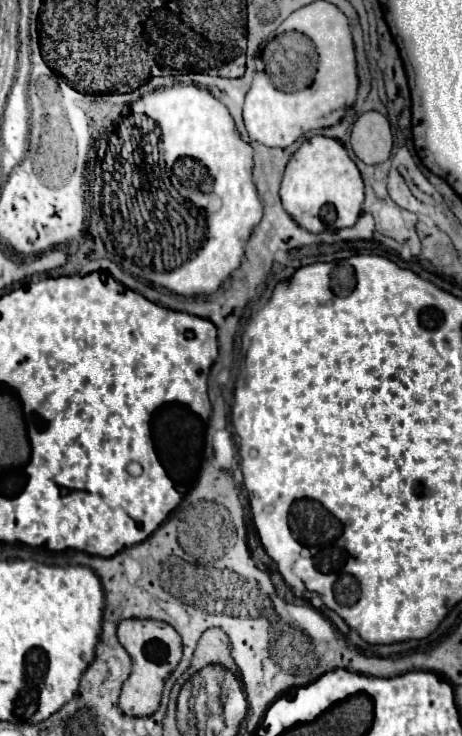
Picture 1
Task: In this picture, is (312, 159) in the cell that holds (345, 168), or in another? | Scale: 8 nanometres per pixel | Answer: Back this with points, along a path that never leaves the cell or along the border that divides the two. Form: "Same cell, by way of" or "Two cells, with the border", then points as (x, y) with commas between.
Same cell, by way of (327, 166)

